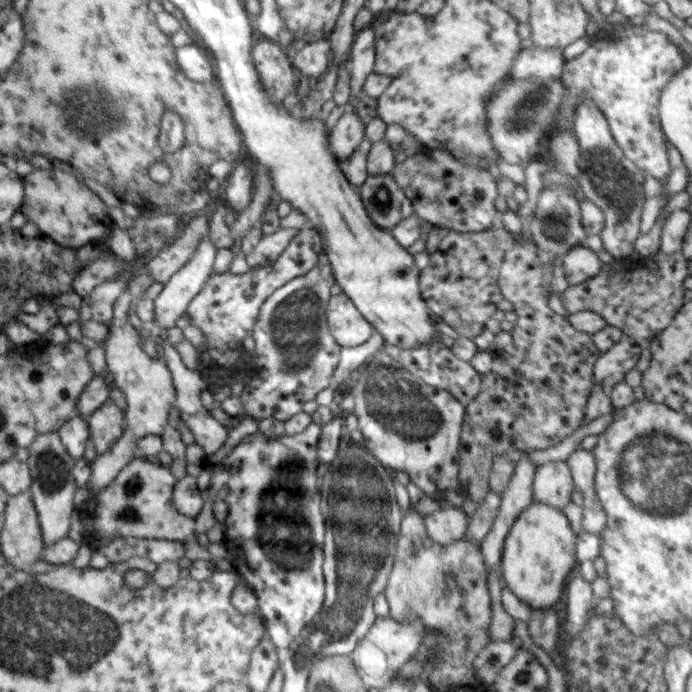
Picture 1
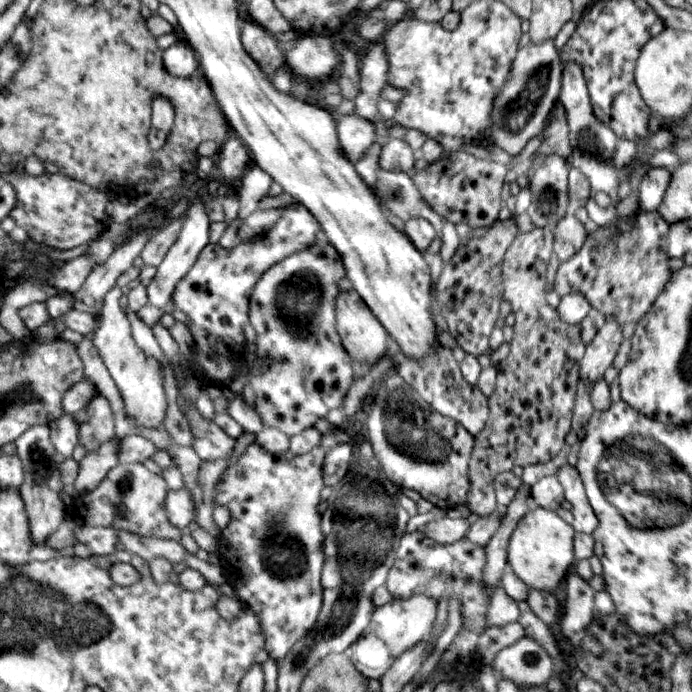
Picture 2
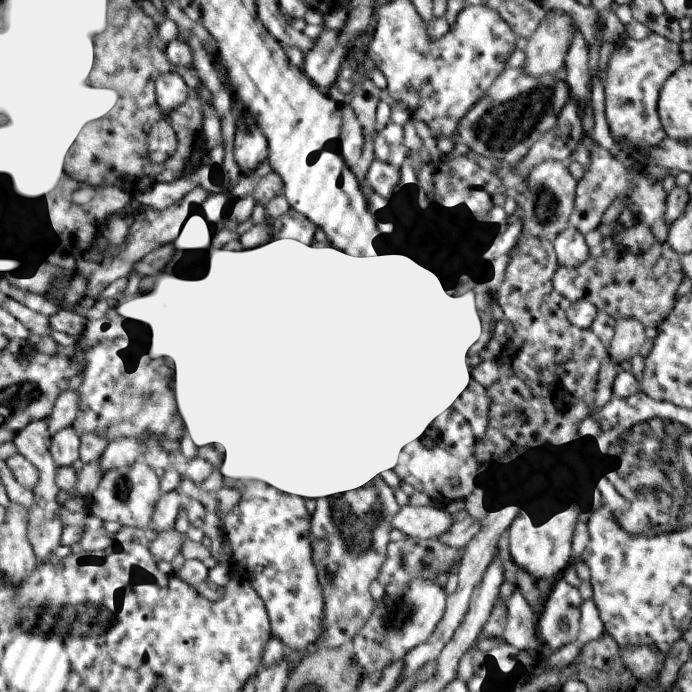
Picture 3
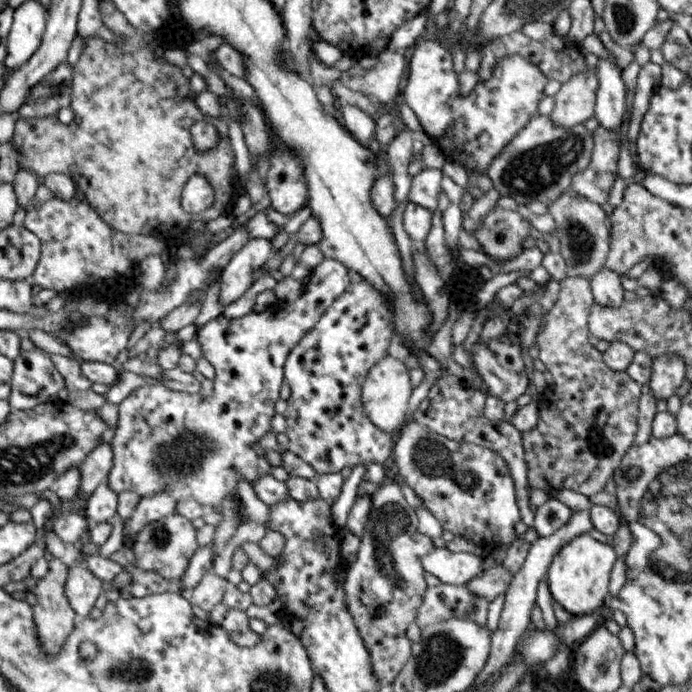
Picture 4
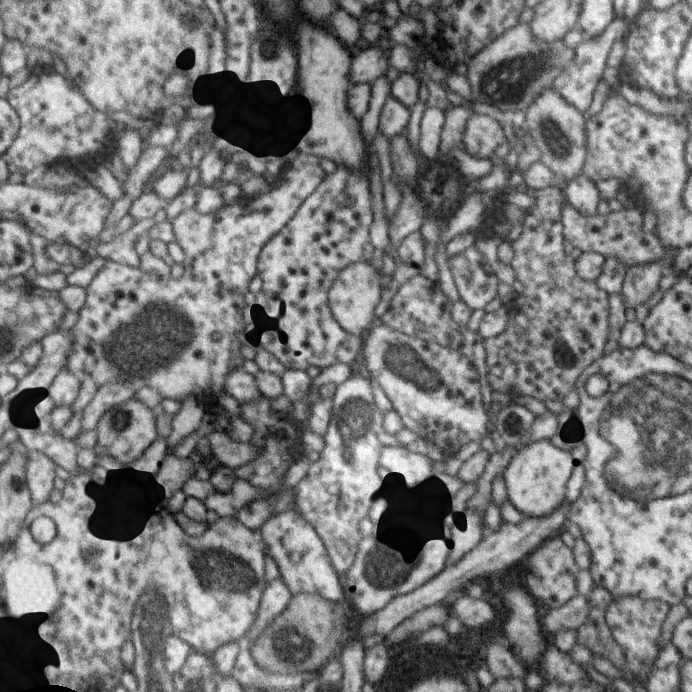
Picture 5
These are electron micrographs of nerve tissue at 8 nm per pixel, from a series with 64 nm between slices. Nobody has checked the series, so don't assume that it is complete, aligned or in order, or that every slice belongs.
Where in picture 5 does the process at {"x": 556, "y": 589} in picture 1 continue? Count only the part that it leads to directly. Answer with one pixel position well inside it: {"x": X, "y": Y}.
{"x": 536, "y": 480}

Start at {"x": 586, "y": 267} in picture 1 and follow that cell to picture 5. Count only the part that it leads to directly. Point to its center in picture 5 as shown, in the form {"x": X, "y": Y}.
{"x": 582, "y": 193}

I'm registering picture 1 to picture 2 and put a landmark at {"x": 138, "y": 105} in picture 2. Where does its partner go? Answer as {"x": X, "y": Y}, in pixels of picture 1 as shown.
{"x": 142, "y": 100}

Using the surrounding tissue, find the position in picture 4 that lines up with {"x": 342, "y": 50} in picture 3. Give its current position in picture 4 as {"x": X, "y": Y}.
{"x": 378, "y": 98}

